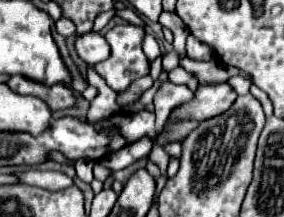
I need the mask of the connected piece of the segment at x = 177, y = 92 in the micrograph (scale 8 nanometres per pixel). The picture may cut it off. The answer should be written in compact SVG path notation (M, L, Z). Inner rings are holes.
M166 80L157 95L155 95L155 126L157 133L159 134L163 130L163 125L171 113L173 107L177 107L179 103L187 103L187 101L193 101L193 91L187 87L187 85L173 85Z

